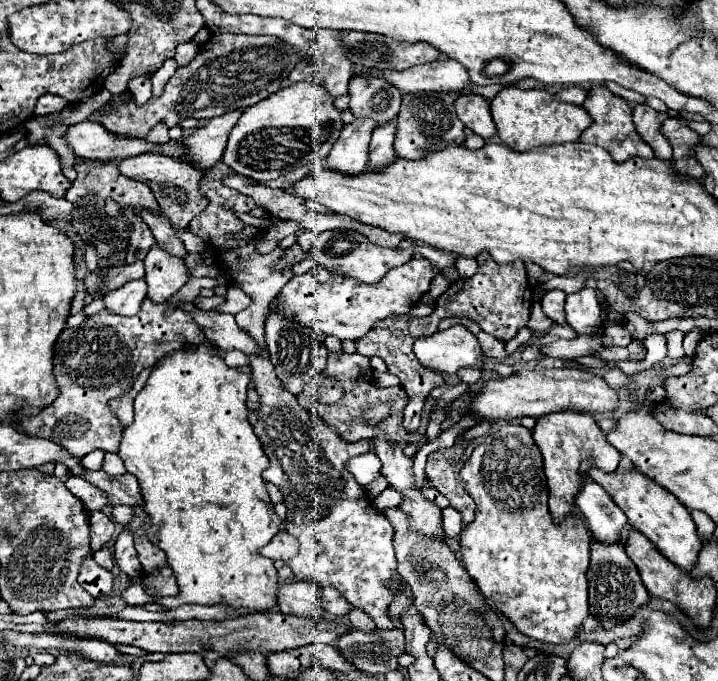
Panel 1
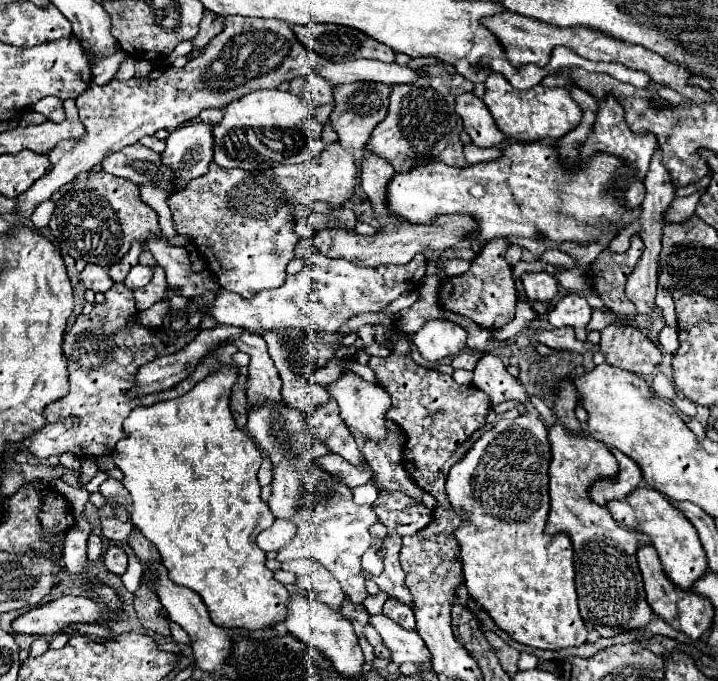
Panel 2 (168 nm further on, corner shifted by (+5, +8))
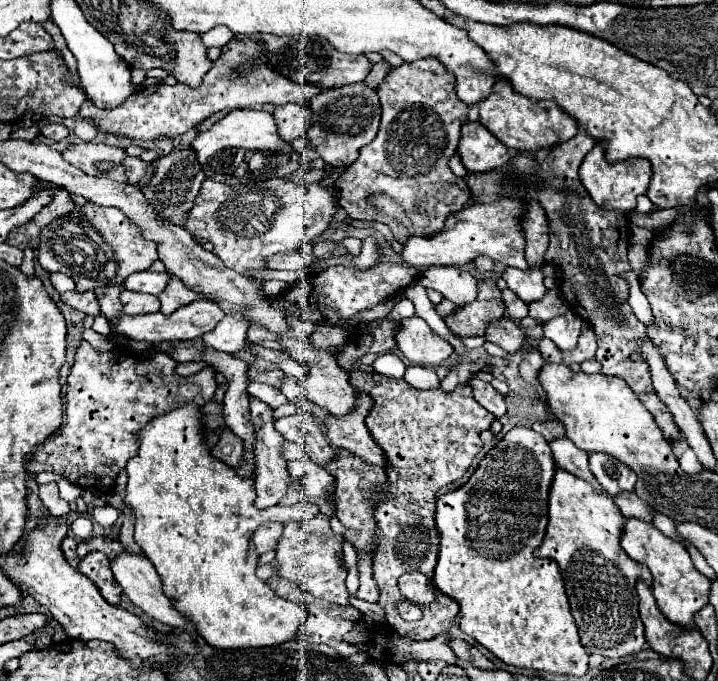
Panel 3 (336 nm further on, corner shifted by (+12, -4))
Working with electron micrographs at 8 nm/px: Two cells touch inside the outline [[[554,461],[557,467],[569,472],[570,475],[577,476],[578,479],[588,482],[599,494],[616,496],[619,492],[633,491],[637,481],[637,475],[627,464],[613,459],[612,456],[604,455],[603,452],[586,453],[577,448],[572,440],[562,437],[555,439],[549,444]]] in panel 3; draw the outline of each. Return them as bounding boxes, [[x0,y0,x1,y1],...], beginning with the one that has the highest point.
[[549,437,608,495],[588,452,637,496]]

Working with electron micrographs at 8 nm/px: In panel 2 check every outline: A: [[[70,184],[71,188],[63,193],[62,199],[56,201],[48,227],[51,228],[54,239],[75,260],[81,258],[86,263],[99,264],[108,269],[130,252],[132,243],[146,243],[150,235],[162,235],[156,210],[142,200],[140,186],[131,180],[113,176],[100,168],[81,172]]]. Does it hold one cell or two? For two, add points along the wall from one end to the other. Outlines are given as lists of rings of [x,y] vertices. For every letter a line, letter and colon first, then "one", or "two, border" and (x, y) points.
A: one

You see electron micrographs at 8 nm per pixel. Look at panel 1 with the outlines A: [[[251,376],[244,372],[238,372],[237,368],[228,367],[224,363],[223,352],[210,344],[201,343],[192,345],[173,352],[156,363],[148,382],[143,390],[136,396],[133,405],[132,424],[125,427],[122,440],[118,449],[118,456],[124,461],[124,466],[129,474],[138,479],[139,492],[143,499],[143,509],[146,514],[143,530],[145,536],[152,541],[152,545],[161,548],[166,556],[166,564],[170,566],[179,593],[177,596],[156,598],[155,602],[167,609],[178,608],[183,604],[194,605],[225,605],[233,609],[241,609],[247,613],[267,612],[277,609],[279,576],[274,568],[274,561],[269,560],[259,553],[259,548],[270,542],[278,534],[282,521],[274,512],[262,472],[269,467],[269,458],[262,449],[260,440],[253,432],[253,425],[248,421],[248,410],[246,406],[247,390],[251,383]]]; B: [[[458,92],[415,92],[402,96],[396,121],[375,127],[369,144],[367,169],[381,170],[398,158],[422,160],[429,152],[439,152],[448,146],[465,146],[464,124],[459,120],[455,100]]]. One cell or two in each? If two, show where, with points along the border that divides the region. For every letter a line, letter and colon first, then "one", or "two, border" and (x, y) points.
A: one
B: two, border (396, 121), (392, 141), (396, 159)

